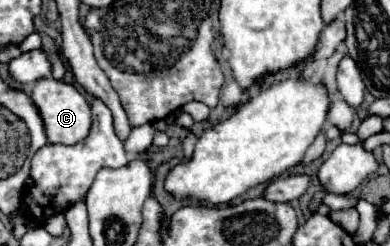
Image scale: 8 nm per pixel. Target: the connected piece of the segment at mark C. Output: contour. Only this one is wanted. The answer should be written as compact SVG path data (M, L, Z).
M40 78L34 84L30 96L44 118L50 144L76 144L82 138L86 138L86 134L90 132L90 126L92 126L90 106L88 106L86 98L76 90L74 84L66 84L56 78Z

